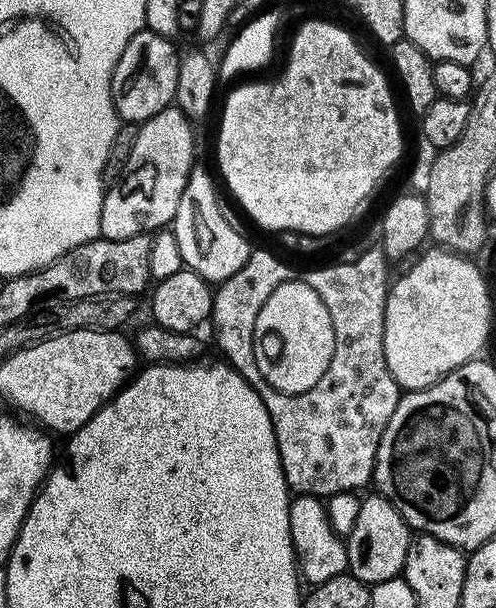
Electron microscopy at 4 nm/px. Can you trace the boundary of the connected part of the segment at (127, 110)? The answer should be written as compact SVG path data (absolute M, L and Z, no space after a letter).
M146 29L127 42L111 78L111 100L122 122L145 123L174 104L181 56L179 51L175 52L175 45L172 40Z

